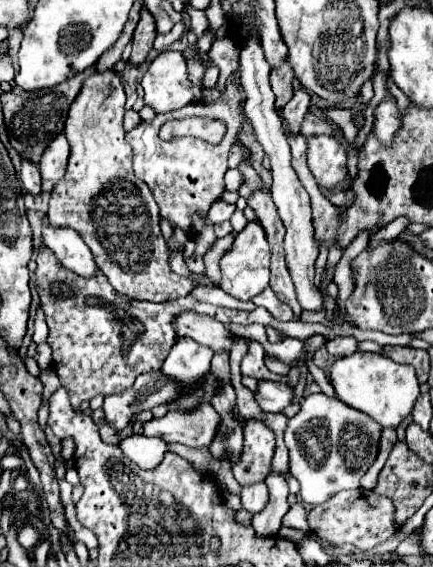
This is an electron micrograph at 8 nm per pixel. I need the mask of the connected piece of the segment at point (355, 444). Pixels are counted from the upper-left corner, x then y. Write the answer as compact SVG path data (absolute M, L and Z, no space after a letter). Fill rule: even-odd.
M310 394L302 400L302 408L300 412L290 418L288 428L284 432L284 440L290 452L290 474L300 482L300 496L306 504L322 504L328 498L332 498L334 494L342 492L342 490L352 490L352 488L360 488L360 478L366 474L366 470L370 468L370 464L374 462L376 454L378 454L378 442L380 442L380 432L382 426L378 426L378 422L374 422L372 418L368 418L366 414L346 406L344 402L340 402L338 398L328 398L326 394ZM308 448L320 448L324 450L324 458L320 464L310 464L308 460Z

